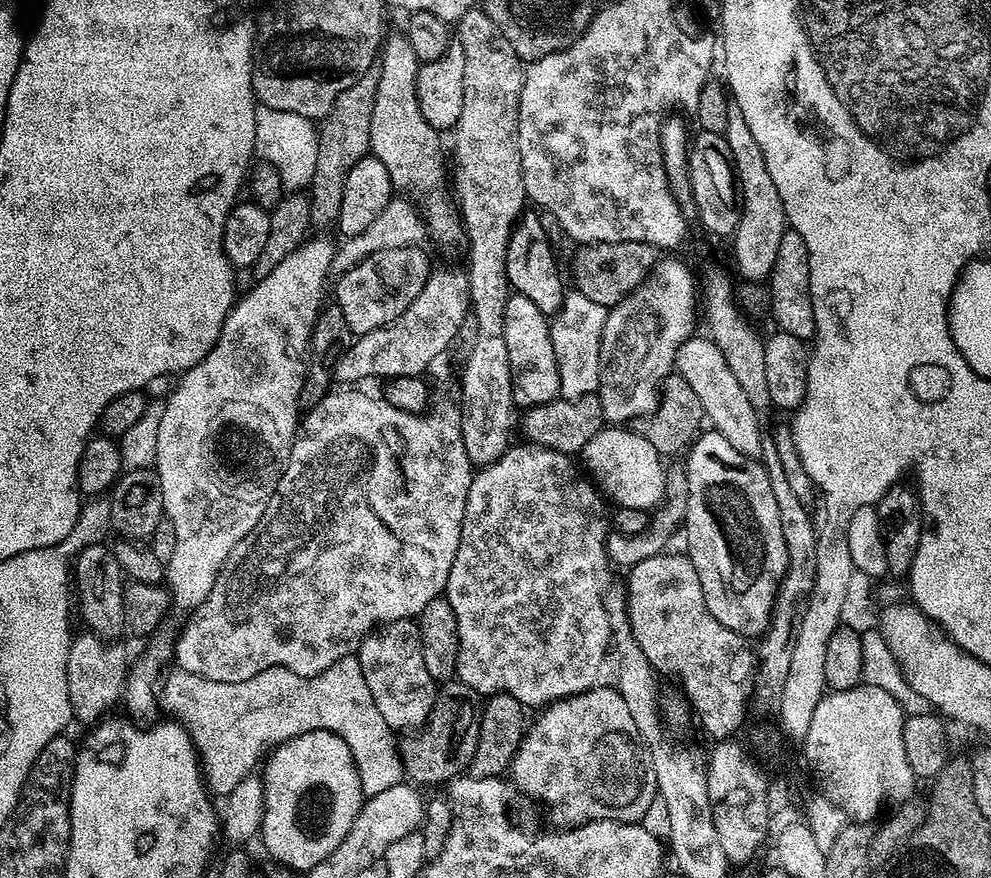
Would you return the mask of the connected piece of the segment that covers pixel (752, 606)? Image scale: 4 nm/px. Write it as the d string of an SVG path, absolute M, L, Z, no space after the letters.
M715 430L701 431L687 449L687 456L689 498L682 528L684 532L688 531L686 555L698 570L698 582L702 582L708 612L714 614L722 626L734 630L742 638L760 638L768 629L776 592L788 566L778 505L771 490L772 476L759 459L738 454L738 450L734 450L734 446Z

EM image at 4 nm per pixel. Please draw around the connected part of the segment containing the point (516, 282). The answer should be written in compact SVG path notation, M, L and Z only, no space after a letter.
M534 210L522 212L515 228L512 229L506 252L507 280L509 287L517 295L530 299L530 302L545 315L553 316L561 308L566 295L566 287L564 288L556 260L546 242L548 238L546 230L537 215L539 213Z

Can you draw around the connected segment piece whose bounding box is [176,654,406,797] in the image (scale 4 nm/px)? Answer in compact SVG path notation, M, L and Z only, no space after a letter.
M355 655L343 656L334 662L334 666L322 670L322 674L299 676L285 668L267 668L254 674L254 678L240 682L240 688L236 688L236 682L230 684L232 688L224 688L226 682L220 682L220 688L212 688L216 696L204 696L204 692L200 692L200 696L196 696L200 708L192 708L192 696L188 696L184 704L176 704L176 708L180 708L180 712L196 712L196 716L192 716L192 720L196 720L192 728L196 728L196 736L200 736L200 744L204 744L208 752L212 752L208 740L232 744L232 748L220 748L220 756L224 756L224 752L236 752L236 748L244 752L240 760L232 760L232 764L236 764L232 776L240 776L240 772L253 775L255 764L257 767L265 755L264 744L272 746L310 730L326 730L338 734L342 742L350 746L360 775L360 790L365 797L382 794L382 790L390 790L390 786L405 783L404 763L400 761L400 748L396 744L397 733L375 706Z

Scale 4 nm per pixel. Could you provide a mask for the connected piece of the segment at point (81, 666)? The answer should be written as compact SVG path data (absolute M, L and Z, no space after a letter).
M95 634L77 635L70 646L70 658L66 662L66 682L70 690L70 706L77 721L92 726L107 717L112 703L121 699L124 684L128 681L130 656L120 642L109 642Z

